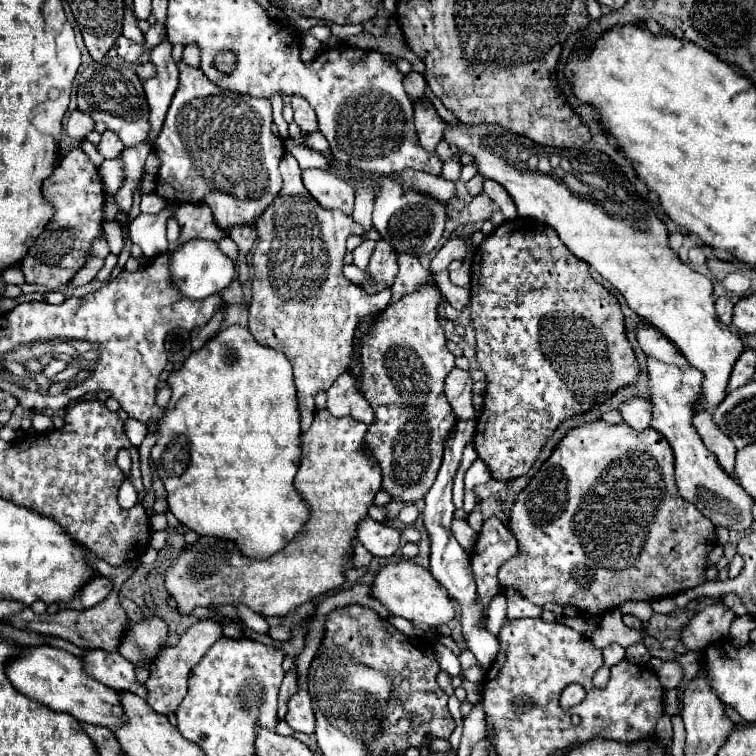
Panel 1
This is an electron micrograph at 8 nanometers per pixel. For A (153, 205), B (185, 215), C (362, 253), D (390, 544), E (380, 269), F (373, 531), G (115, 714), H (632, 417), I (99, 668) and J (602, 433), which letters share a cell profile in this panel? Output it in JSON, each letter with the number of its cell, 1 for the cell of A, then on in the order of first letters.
{"A":1,"B":2,"C":3,"D":4,"E":5,"F":4,"G":6,"H":7,"I":8,"J":9}

